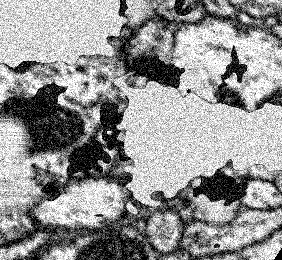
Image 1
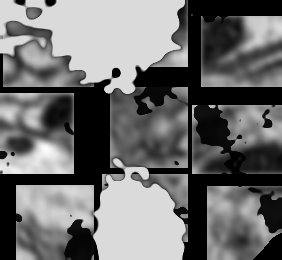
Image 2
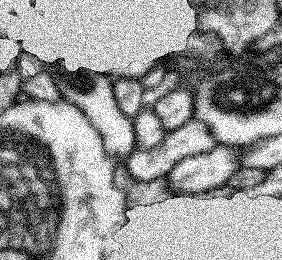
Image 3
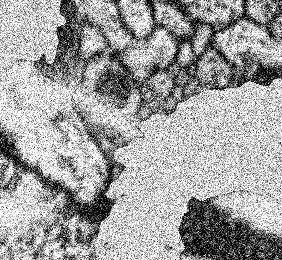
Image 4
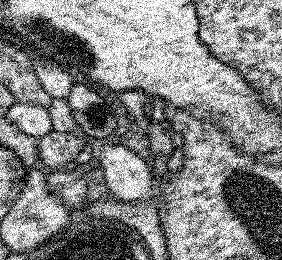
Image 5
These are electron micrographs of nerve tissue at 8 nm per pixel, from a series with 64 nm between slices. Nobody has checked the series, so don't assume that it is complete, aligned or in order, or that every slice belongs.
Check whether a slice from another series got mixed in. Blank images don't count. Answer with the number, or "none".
3

